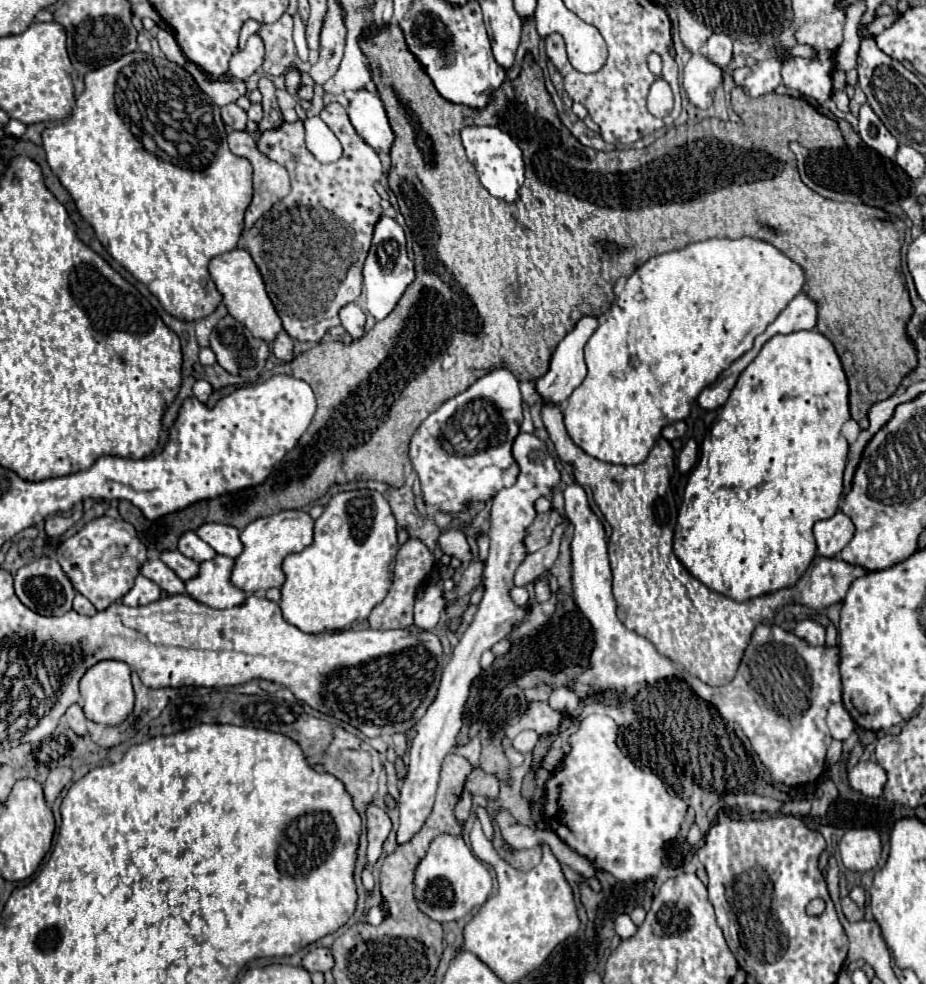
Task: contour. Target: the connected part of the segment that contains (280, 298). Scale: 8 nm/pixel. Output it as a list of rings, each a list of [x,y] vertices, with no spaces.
[[[330,103],[322,109],[320,117],[328,123],[328,127],[334,131],[334,135],[342,143],[342,157],[336,163],[320,163],[304,145],[304,131],[302,121],[296,123],[282,121],[282,125],[264,131],[258,139],[258,149],[268,155],[270,159],[284,165],[292,179],[292,195],[276,203],[262,219],[254,223],[254,227],[246,233],[246,247],[256,263],[256,267],[262,273],[262,279],[266,283],[266,291],[282,319],[284,331],[296,339],[296,341],[308,341],[316,343],[320,341],[328,329],[340,325],[338,311],[350,303],[356,301],[362,291],[362,265],[366,259],[366,253],[370,249],[372,231],[382,215],[380,207],[380,195],[374,189],[374,181],[382,175],[382,165],[378,153],[354,131],[346,109],[340,103]]]

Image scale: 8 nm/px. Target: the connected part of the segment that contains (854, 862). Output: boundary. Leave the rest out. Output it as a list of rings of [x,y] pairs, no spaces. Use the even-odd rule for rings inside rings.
[[[870,827],[848,829],[840,839],[838,847],[840,847],[840,857],[844,867],[858,873],[874,869],[878,865],[880,851],[882,851],[880,835]]]

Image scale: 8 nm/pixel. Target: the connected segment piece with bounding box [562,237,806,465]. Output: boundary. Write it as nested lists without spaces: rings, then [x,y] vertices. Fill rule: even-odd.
[[[740,237],[740,239],[706,239],[706,241],[696,241],[690,243],[682,249],[658,255],[648,259],[644,265],[640,265],[624,283],[624,287],[620,291],[616,291],[616,299],[610,305],[610,313],[608,317],[598,325],[598,329],[594,331],[594,335],[588,339],[584,355],[586,355],[586,365],[588,365],[588,375],[586,379],[576,387],[576,391],[566,399],[562,413],[564,413],[564,425],[568,435],[572,437],[572,441],[584,449],[588,455],[606,461],[606,463],[618,463],[618,465],[636,465],[642,463],[652,445],[656,443],[656,439],[660,437],[660,431],[666,425],[672,425],[676,421],[682,421],[690,415],[692,403],[696,401],[696,397],[700,395],[700,391],[714,383],[716,377],[730,367],[732,361],[736,361],[738,357],[742,357],[754,343],[754,337],[760,335],[784,309],[786,305],[798,295],[802,293],[802,287],[806,283],[804,271],[802,267],[798,267],[798,263],[794,263],[790,257],[786,257],[782,251],[778,251],[772,243],[766,243],[764,239],[754,239],[754,237]]]

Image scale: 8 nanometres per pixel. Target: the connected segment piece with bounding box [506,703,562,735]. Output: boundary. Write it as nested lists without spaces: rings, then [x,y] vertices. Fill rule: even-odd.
[[[530,703],[528,711],[520,717],[520,721],[512,727],[508,727],[506,735],[518,735],[522,729],[534,729],[540,735],[556,731],[560,725],[562,715],[558,711],[552,711],[546,703]]]

